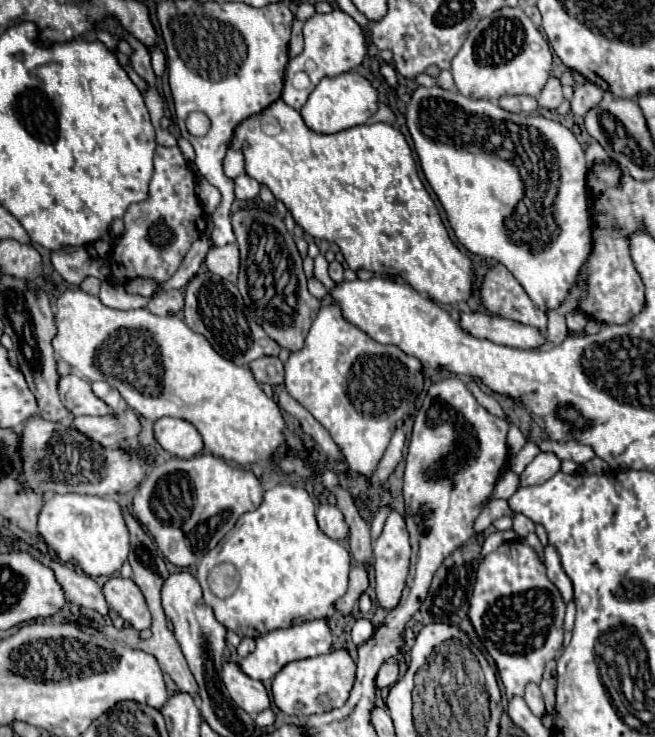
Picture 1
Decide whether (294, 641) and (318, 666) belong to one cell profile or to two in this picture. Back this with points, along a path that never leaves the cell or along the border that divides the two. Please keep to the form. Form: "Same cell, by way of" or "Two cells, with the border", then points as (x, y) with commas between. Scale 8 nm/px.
Two cells, with the border (269, 684), (282, 670), (282, 667), (289, 665), (292, 661), (325, 655), (331, 652), (332, 649)

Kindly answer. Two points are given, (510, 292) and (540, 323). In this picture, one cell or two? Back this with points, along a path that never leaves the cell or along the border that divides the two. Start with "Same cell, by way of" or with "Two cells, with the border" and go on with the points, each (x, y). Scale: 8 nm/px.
Same cell, by way of (528, 304)

